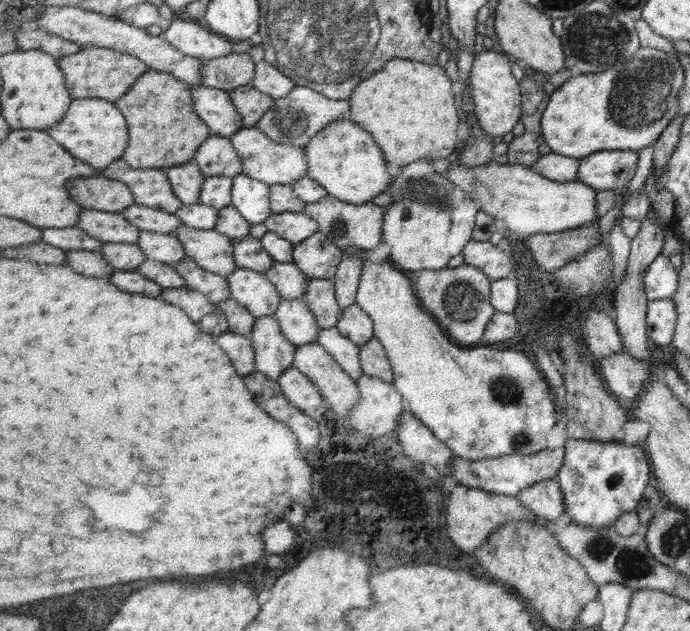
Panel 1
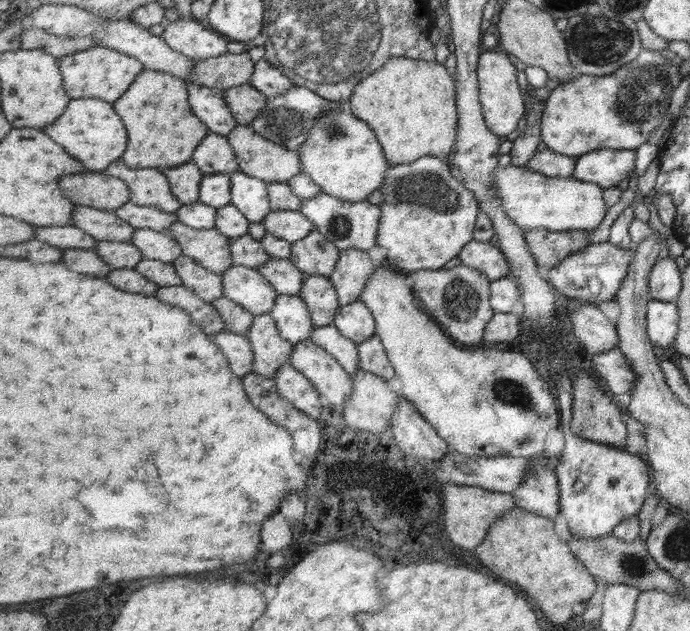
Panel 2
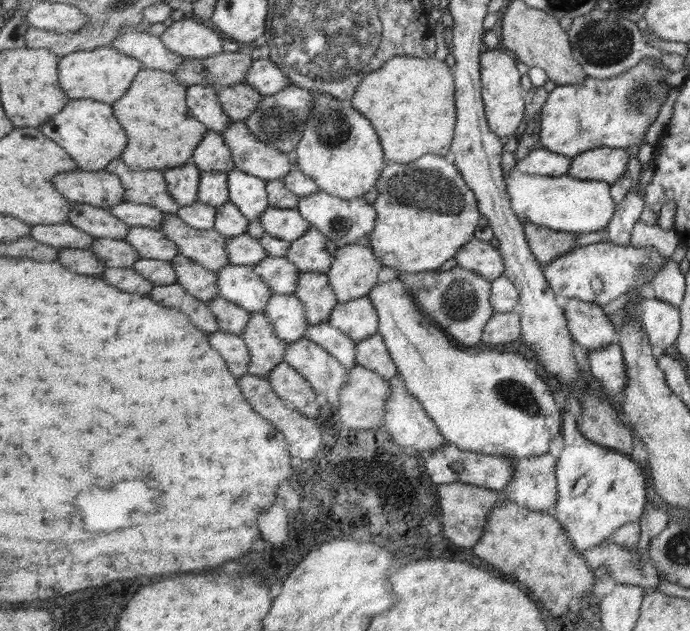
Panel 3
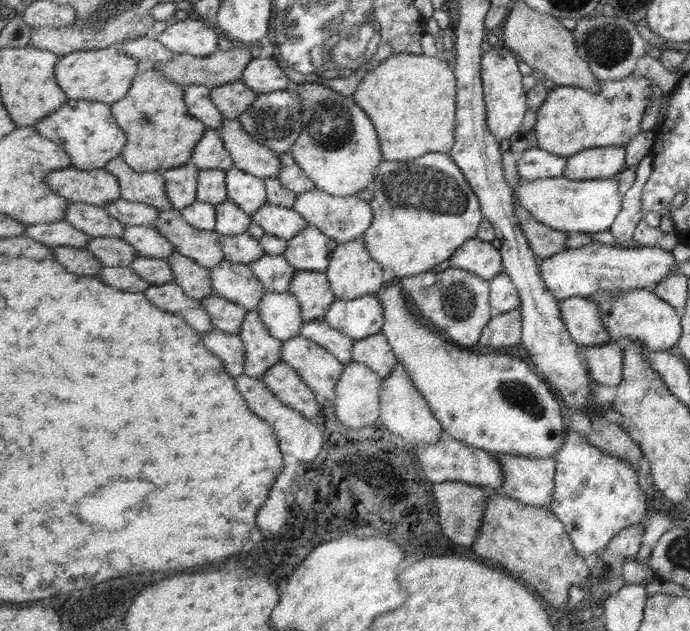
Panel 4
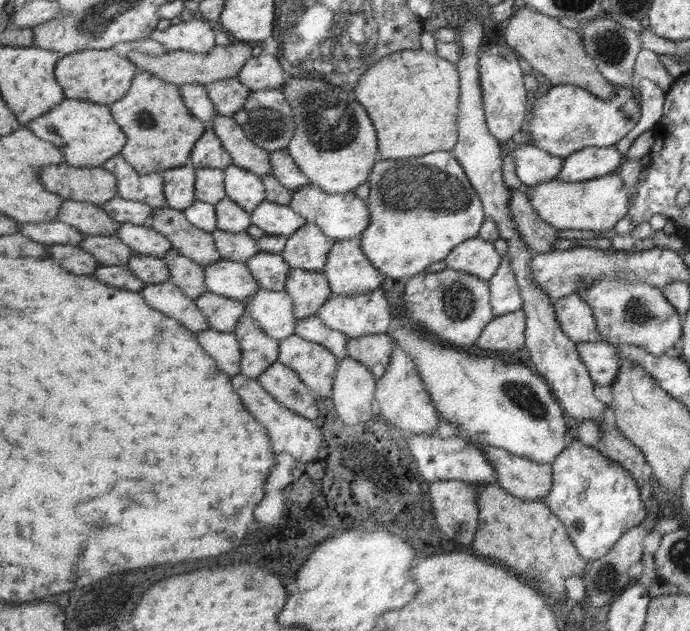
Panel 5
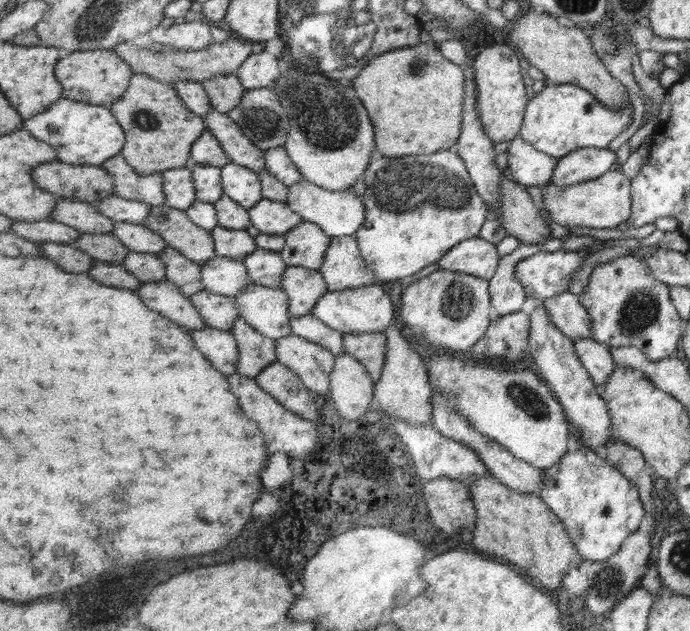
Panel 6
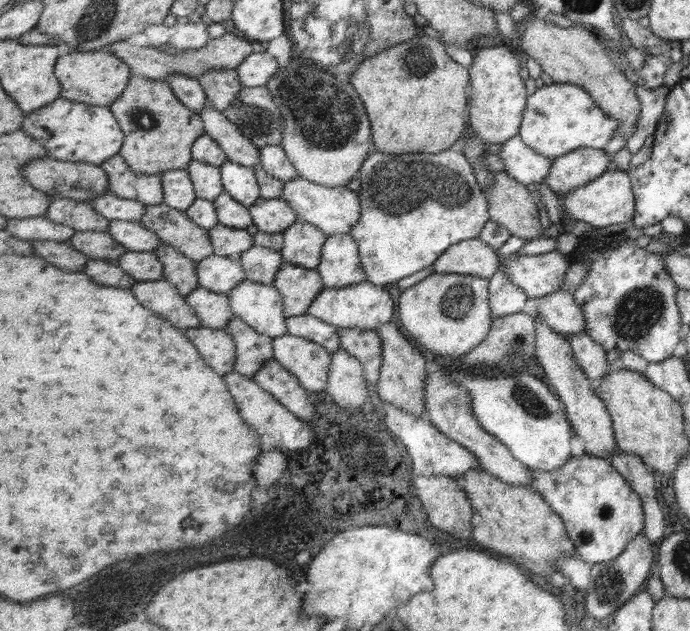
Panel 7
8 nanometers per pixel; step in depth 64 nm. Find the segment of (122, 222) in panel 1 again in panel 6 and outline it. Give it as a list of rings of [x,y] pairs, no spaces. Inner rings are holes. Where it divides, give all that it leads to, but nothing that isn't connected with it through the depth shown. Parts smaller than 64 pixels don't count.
[[[59,199],[53,211],[52,219],[76,228],[81,233],[113,234],[116,227],[116,222],[105,216],[97,208],[97,204],[94,205],[75,199]]]

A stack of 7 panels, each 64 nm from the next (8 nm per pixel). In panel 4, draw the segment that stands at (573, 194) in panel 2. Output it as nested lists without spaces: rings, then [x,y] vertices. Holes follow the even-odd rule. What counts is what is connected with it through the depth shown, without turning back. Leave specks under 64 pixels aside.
[[[564,176],[537,180],[520,178],[514,192],[520,204],[528,208],[537,220],[568,233],[610,230],[623,202],[623,196],[617,193],[616,178],[601,180],[569,180]]]

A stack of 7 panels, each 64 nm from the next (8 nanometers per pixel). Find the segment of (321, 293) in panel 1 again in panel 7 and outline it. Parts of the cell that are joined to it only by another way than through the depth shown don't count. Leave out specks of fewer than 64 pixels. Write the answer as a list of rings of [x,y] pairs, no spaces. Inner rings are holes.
[[[285,262],[281,266],[273,285],[283,295],[285,316],[304,315],[325,287],[322,276],[317,269]]]

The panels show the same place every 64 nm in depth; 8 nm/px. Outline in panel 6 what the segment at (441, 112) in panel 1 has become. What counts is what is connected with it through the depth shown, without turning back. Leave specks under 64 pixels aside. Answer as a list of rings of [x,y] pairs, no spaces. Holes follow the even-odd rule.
[[[435,42],[393,49],[365,64],[353,82],[357,96],[365,100],[375,128],[379,122],[379,150],[389,156],[419,156],[447,148],[456,149],[464,127],[467,72],[447,60]]]

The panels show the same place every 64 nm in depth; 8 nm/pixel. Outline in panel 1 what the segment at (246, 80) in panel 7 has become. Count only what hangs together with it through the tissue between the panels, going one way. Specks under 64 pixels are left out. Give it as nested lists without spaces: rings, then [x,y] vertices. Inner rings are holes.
[[[260,61],[256,66],[255,88],[266,95],[279,99],[287,96],[295,87],[295,81],[269,62]]]

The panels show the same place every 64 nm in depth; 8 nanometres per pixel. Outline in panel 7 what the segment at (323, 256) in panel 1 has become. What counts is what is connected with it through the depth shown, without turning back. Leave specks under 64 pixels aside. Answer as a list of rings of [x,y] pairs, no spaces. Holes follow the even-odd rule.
[[[298,220],[284,232],[284,247],[280,250],[283,261],[316,269],[328,236],[313,223]]]

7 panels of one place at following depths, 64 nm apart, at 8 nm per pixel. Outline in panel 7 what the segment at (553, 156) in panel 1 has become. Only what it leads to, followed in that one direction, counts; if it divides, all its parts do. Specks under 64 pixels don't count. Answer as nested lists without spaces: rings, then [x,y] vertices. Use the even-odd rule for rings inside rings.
[[[514,136],[502,145],[498,153],[503,159],[504,170],[521,184],[546,183],[554,159],[543,156],[531,148],[521,136]]]

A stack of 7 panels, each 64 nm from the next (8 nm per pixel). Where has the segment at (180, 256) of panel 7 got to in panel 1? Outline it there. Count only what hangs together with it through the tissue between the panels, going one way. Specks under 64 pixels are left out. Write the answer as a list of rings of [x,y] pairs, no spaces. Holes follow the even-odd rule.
[[[188,254],[184,260],[174,265],[174,269],[186,280],[187,286],[202,292],[216,305],[232,298],[228,277],[209,272],[208,269],[197,265],[197,262]]]

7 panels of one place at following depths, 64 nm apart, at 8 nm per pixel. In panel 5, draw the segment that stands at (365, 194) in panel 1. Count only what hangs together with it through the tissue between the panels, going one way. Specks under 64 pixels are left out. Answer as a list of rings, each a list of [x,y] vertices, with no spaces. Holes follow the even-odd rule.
[[[288,76],[288,81],[282,86],[287,100],[295,113],[296,135],[288,146],[291,156],[299,168],[311,179],[313,185],[333,194],[354,193],[361,184],[369,181],[371,171],[377,161],[381,159],[377,150],[377,132],[375,126],[363,108],[357,102],[357,93],[354,90],[345,90],[336,83],[315,78],[301,78]]]

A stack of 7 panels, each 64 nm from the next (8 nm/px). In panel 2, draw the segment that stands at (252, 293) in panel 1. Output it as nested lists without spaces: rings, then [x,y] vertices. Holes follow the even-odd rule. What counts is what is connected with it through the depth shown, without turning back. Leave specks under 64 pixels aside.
[[[234,265],[222,277],[225,297],[248,309],[254,316],[270,314],[276,305],[278,297],[276,289],[257,269]]]

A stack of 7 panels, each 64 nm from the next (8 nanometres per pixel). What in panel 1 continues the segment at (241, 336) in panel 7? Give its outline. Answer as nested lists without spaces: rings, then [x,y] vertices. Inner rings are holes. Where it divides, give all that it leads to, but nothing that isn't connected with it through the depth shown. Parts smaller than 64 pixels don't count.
[[[275,316],[256,319],[250,340],[256,352],[256,370],[273,380],[293,367],[298,346],[284,335]]]

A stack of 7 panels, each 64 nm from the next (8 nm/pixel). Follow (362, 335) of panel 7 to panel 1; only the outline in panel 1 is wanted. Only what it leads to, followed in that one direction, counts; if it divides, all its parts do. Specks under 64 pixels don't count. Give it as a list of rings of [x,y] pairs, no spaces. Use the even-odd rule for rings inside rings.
[[[374,336],[361,346],[360,359],[364,374],[393,382],[395,372],[389,362],[384,344],[377,337]]]

